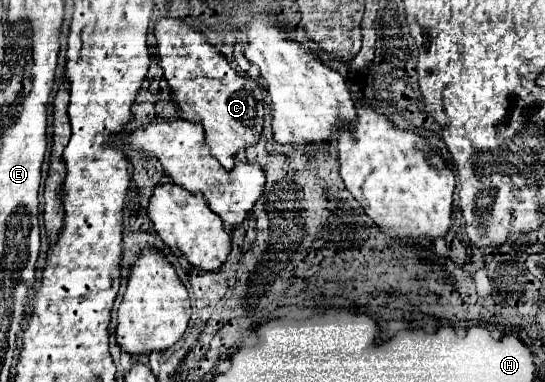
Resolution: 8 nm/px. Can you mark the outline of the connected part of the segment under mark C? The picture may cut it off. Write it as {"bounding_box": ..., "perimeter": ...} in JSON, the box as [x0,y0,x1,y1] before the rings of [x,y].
{"bounding_box":[155,16,265,170],"perimeter":[[[167,16],[159,18],[155,38],[163,76],[173,94],[173,102],[179,106],[179,118],[201,122],[211,156],[215,156],[225,170],[231,170],[237,152],[255,144],[263,130],[265,108],[259,84],[251,78],[239,76],[217,48],[203,40],[201,32],[195,32],[181,20]]]}

